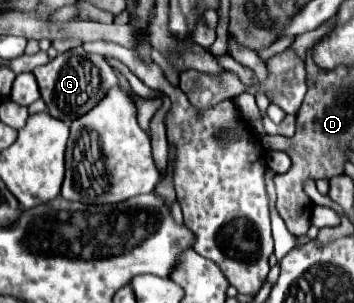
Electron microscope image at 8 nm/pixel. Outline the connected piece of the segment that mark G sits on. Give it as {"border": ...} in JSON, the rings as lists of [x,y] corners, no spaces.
{"border":[[[80,46],[58,54],[44,66],[38,66],[34,70],[34,76],[38,80],[42,100],[48,106],[48,114],[62,122],[72,122],[74,118],[80,118],[82,114],[92,110],[106,96],[106,92],[118,84],[118,78],[108,62],[102,56],[90,54]]]}

